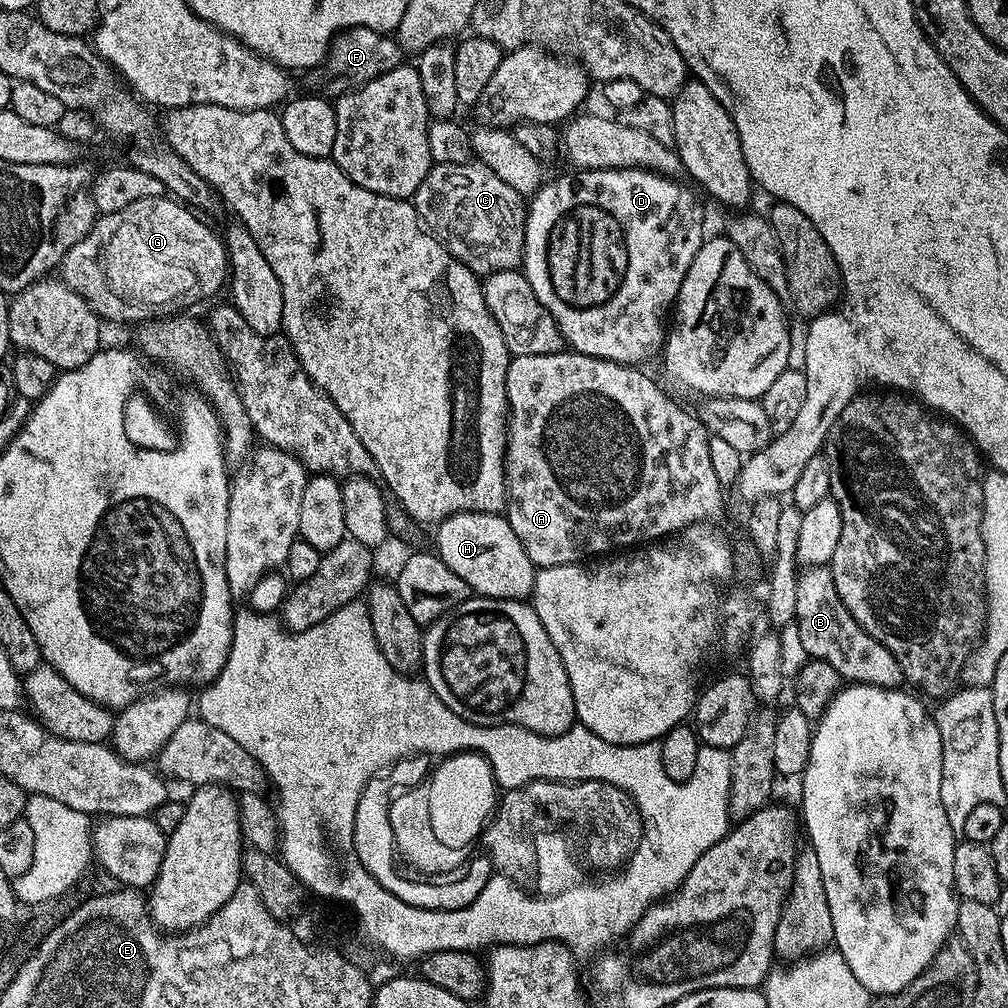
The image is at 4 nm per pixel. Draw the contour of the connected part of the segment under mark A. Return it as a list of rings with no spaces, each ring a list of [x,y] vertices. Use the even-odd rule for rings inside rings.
[[[561,350],[554,354],[526,354],[525,356],[512,356],[508,361],[508,369],[506,370],[506,398],[508,399],[508,418],[506,421],[506,439],[504,441],[504,481],[506,482],[506,518],[510,522],[510,530],[514,530],[514,534],[518,534],[518,542],[522,542],[522,550],[526,550],[526,554],[530,554],[530,562],[536,565],[537,569],[549,568],[550,566],[562,566],[563,564],[574,564],[583,561],[585,558],[595,557],[597,554],[608,554],[613,550],[623,549],[625,546],[640,546],[645,542],[656,542],[661,538],[667,538],[677,532],[684,531],[691,524],[699,524],[701,522],[715,521],[715,516],[724,508],[724,492],[725,489],[720,484],[718,477],[714,474],[713,463],[710,462],[710,433],[707,428],[700,422],[699,415],[687,412],[684,408],[679,408],[676,404],[671,404],[666,397],[660,393],[660,388],[647,376],[646,373],[640,372],[639,367],[631,364],[619,364],[618,362],[610,362],[602,358],[594,358],[587,356],[581,352],[571,350]]]

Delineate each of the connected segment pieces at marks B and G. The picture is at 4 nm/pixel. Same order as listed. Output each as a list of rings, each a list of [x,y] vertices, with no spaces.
[[[805,567],[797,578],[797,610],[794,623],[798,628],[805,654],[813,660],[830,662],[841,681],[869,684],[883,688],[900,688],[905,683],[898,658],[882,646],[846,610],[832,581],[831,567]]]
[[[167,195],[159,196],[158,198],[138,198],[138,202],[130,202],[130,206],[126,206],[126,210],[118,210],[114,214],[100,216],[96,223],[93,224],[92,229],[78,243],[70,246],[70,250],[64,254],[64,258],[60,261],[58,268],[59,271],[64,271],[62,273],[64,283],[69,284],[95,310],[97,316],[105,321],[140,320],[139,322],[148,322],[153,318],[167,318],[177,311],[176,304],[187,302],[188,283],[193,284],[192,296],[196,300],[202,299],[203,296],[212,296],[220,287],[225,287],[226,277],[229,275],[229,255],[225,252],[225,244],[219,235],[215,236],[212,232],[204,232],[200,236],[200,231],[203,230],[204,224],[203,219],[196,219],[192,216],[191,207],[185,206],[175,198],[169,198]]]

